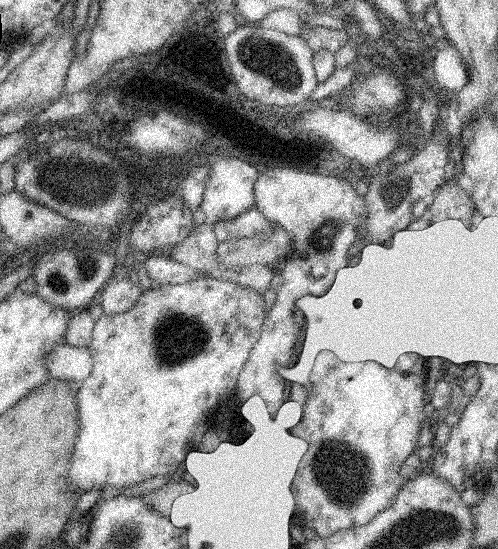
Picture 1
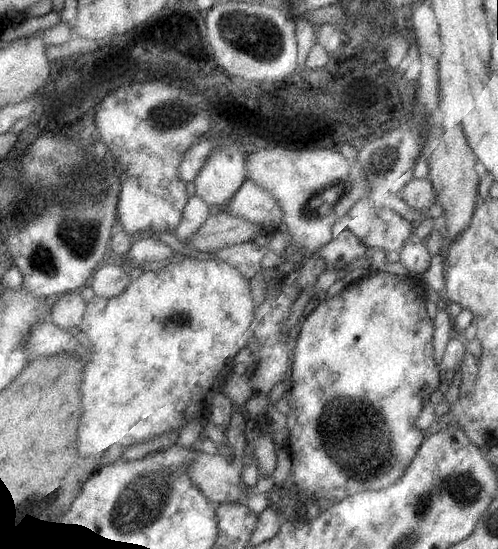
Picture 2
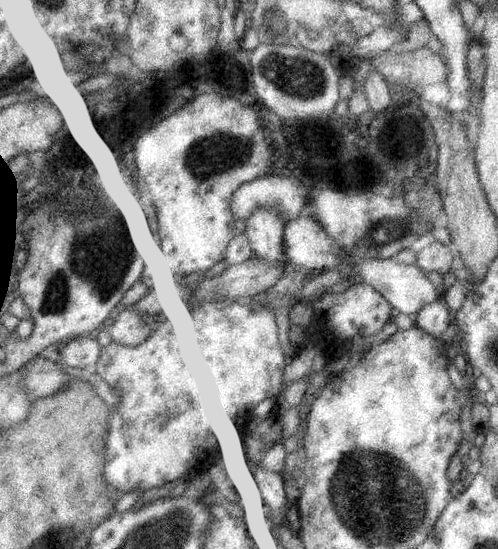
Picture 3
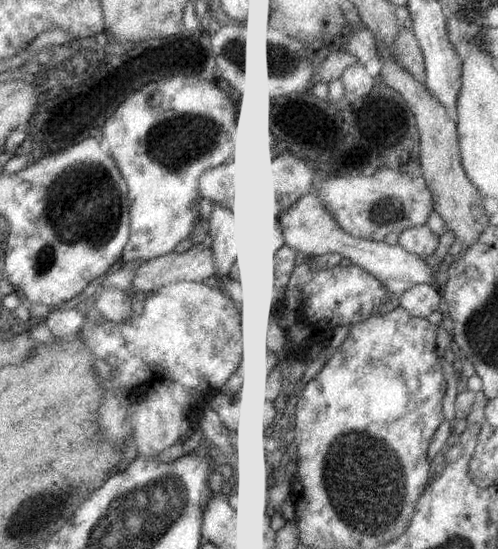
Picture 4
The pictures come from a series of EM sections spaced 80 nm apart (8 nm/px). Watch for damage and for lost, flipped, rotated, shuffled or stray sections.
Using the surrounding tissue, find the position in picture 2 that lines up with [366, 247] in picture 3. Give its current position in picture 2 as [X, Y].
[328, 202]

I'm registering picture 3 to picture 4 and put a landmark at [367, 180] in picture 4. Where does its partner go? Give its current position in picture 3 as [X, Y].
[380, 197]

